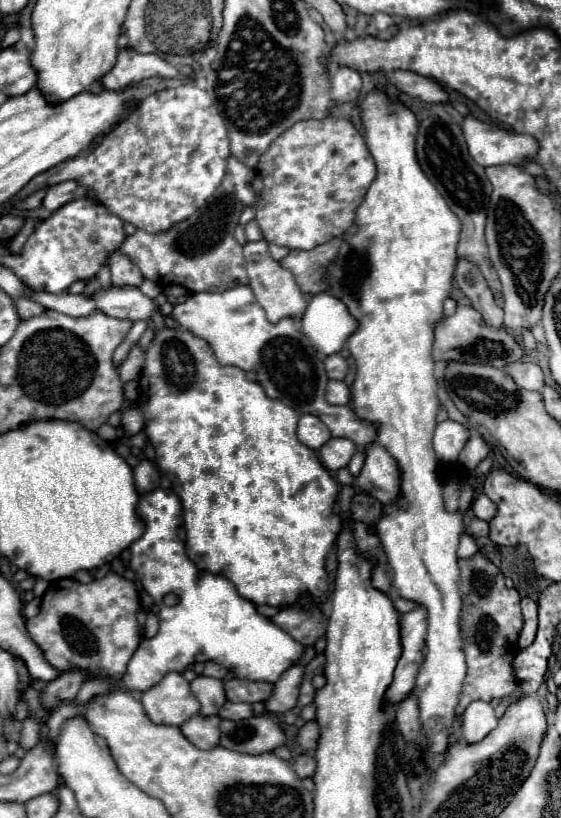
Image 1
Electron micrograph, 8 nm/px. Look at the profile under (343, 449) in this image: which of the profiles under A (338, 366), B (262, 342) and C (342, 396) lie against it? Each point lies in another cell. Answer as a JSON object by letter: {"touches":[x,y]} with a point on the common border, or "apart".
{"A":"apart","B":{"touches":[348,439]},"C":"apart"}

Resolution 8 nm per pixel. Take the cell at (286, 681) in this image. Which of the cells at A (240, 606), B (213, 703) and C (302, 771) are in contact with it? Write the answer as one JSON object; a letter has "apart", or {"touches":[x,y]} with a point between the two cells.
{"A":{"touches":[289,667]},"B":"apart","C":"apart"}

